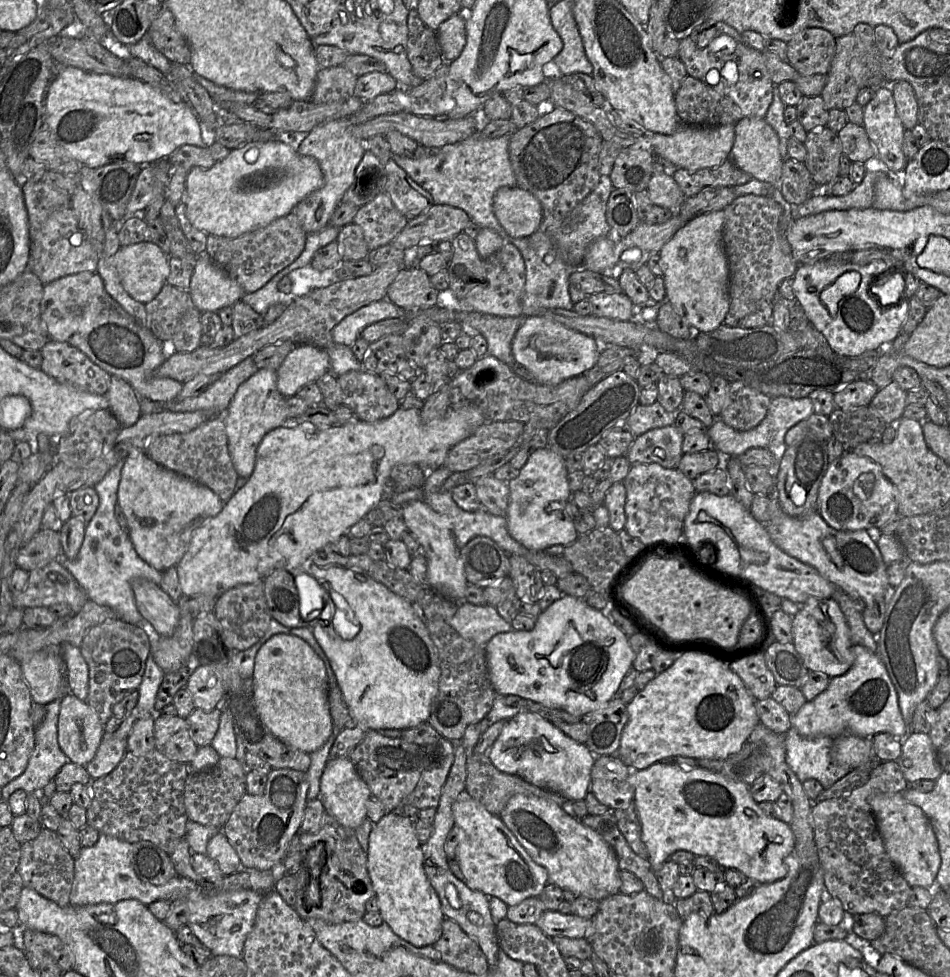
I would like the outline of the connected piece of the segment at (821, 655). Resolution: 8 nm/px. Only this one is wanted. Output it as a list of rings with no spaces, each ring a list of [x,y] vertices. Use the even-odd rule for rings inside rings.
[[[809,598],[793,617],[792,632],[796,651],[809,671],[819,671],[830,678],[845,674],[854,663],[850,631],[839,604],[832,598]]]

